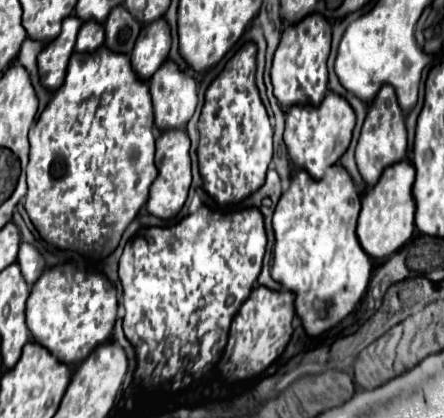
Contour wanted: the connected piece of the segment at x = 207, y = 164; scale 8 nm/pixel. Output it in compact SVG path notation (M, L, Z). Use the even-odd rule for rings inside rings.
M255 44L237 52L211 82L199 118L199 172L203 188L219 204L237 204L265 184L265 174L273 156L273 128L255 86Z

